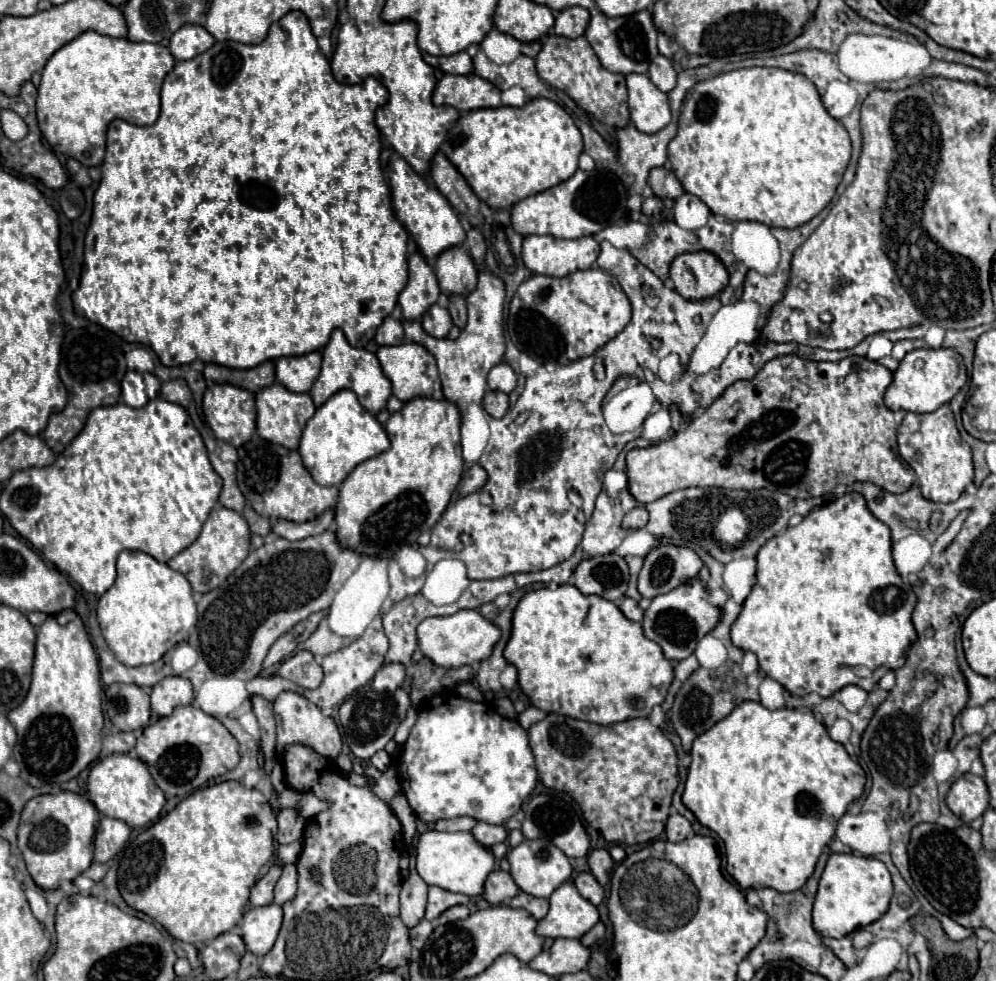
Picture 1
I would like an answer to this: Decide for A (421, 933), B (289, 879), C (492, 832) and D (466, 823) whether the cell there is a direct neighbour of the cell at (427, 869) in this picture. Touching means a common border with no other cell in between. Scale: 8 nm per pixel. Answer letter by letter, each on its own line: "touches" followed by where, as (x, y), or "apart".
A: apart
B: apart
C: touches (478, 841)
D: touches (448, 831)

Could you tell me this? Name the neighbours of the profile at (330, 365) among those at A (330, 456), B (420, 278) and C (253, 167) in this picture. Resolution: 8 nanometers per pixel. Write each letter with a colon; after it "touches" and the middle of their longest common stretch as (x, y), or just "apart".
A: touches (357, 399)
B: apart
C: touches (344, 336)

